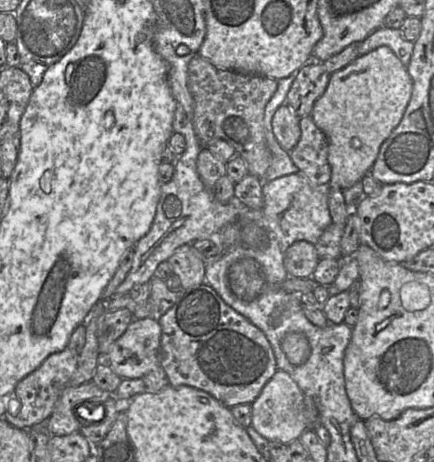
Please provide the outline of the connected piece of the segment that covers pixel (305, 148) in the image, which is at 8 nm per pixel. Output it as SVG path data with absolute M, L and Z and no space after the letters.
M311 115L300 118L299 124L300 140L289 152L290 157L312 184L327 184L331 179L327 138L314 124Z

